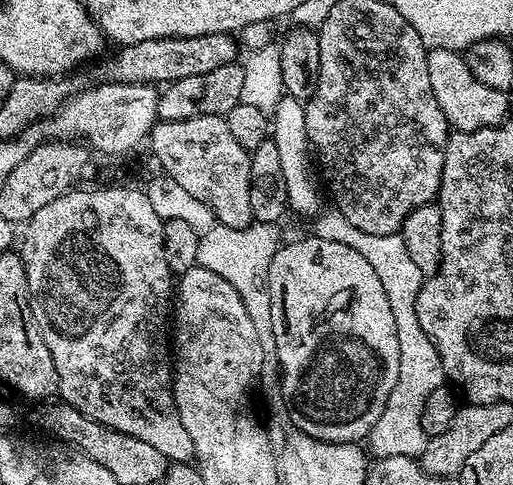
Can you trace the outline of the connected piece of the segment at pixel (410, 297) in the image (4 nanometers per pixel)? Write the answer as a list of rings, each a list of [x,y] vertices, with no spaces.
[[[334,208],[326,210],[314,219],[314,237],[337,240],[339,244],[361,252],[361,256],[369,260],[373,272],[377,272],[377,280],[381,280],[381,288],[385,288],[389,308],[393,308],[393,324],[397,324],[397,344],[401,348],[397,384],[393,384],[393,392],[389,392],[389,400],[381,416],[377,416],[377,424],[373,424],[371,429],[370,453],[375,453],[376,459],[389,456],[418,459],[425,452],[428,440],[425,428],[421,428],[421,412],[425,408],[425,399],[445,382],[441,356],[437,352],[435,342],[423,331],[417,320],[417,292],[422,288],[425,276],[421,268],[417,268],[417,263],[409,257],[402,233],[373,236],[373,232],[361,232],[361,228],[353,228],[353,224],[345,220],[341,211]]]

